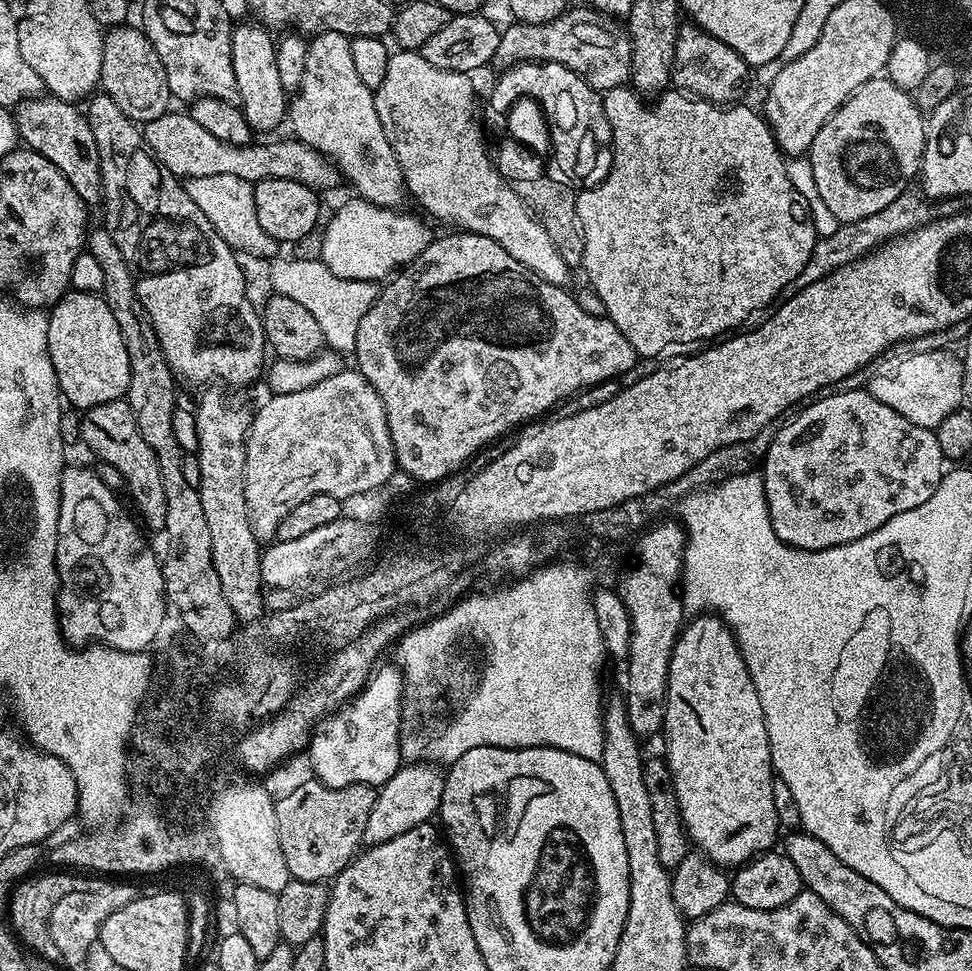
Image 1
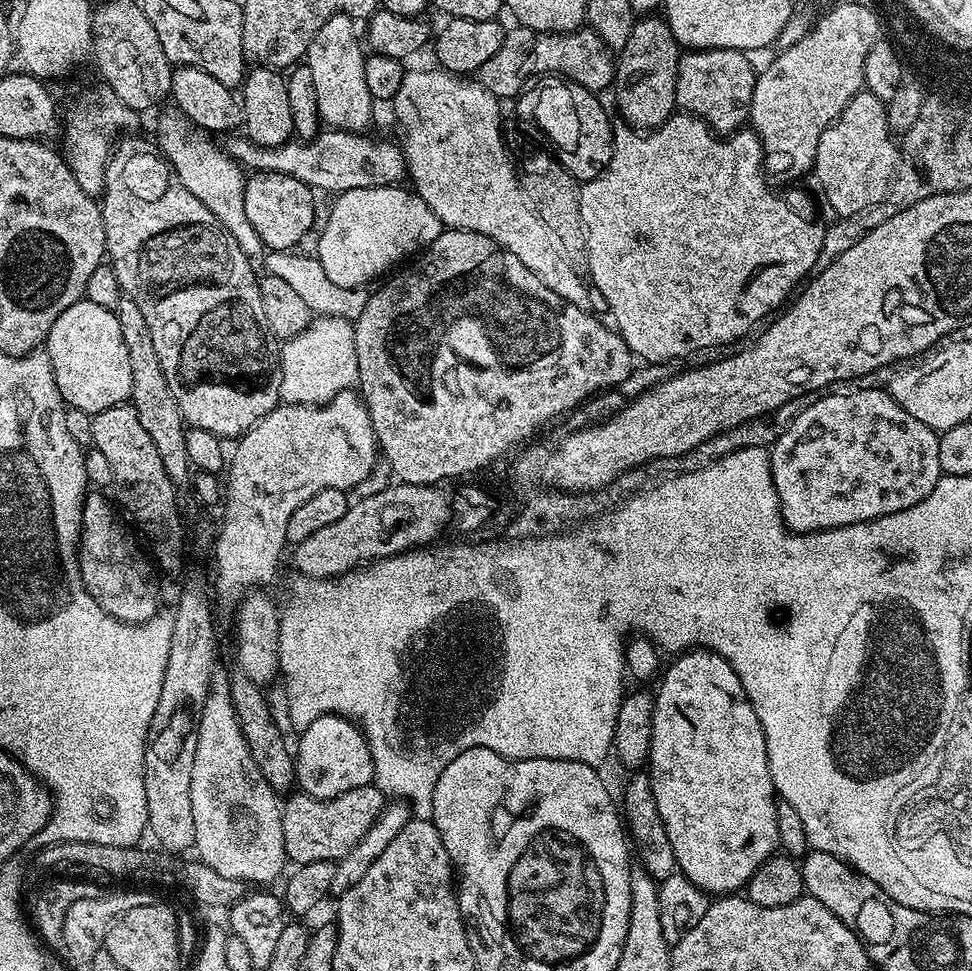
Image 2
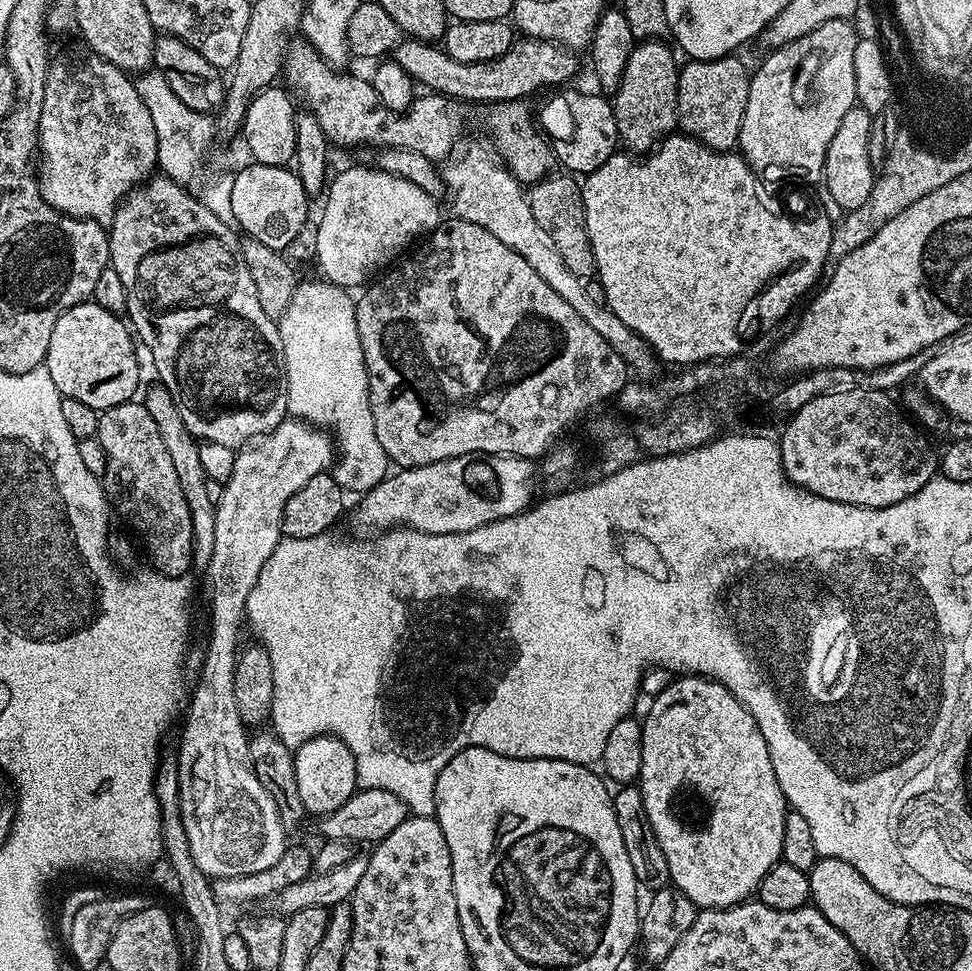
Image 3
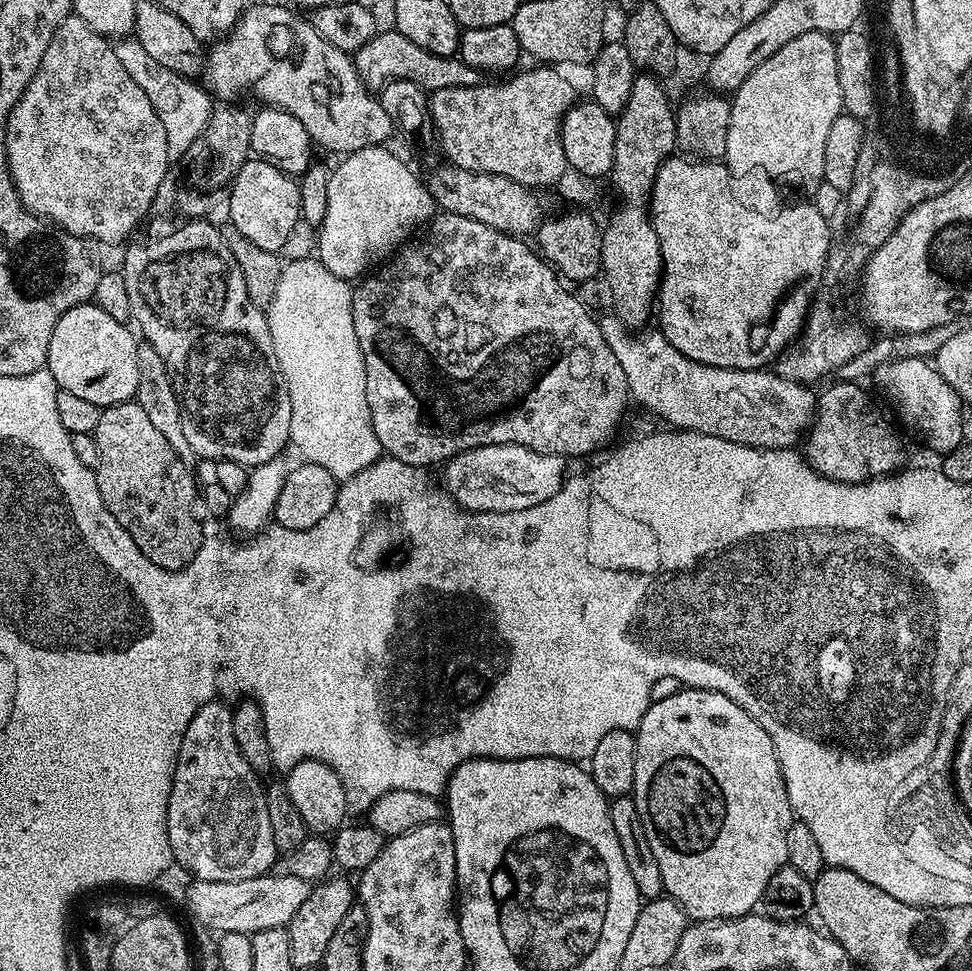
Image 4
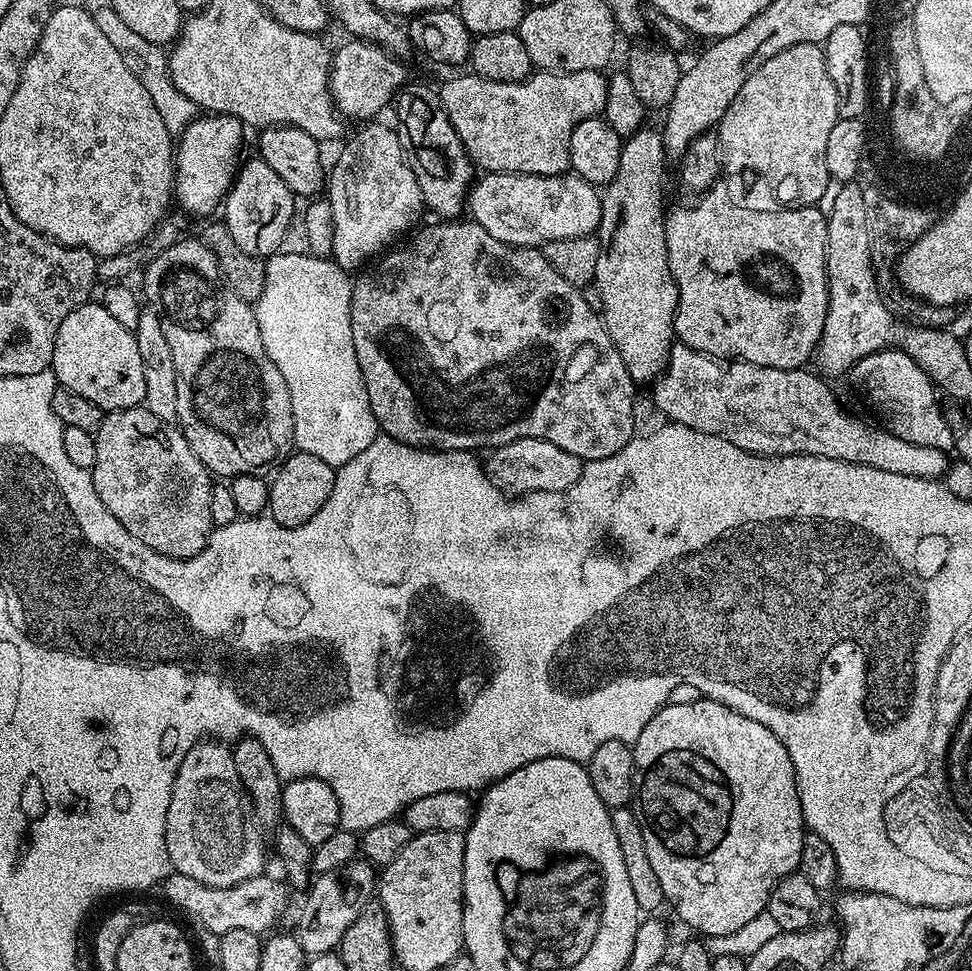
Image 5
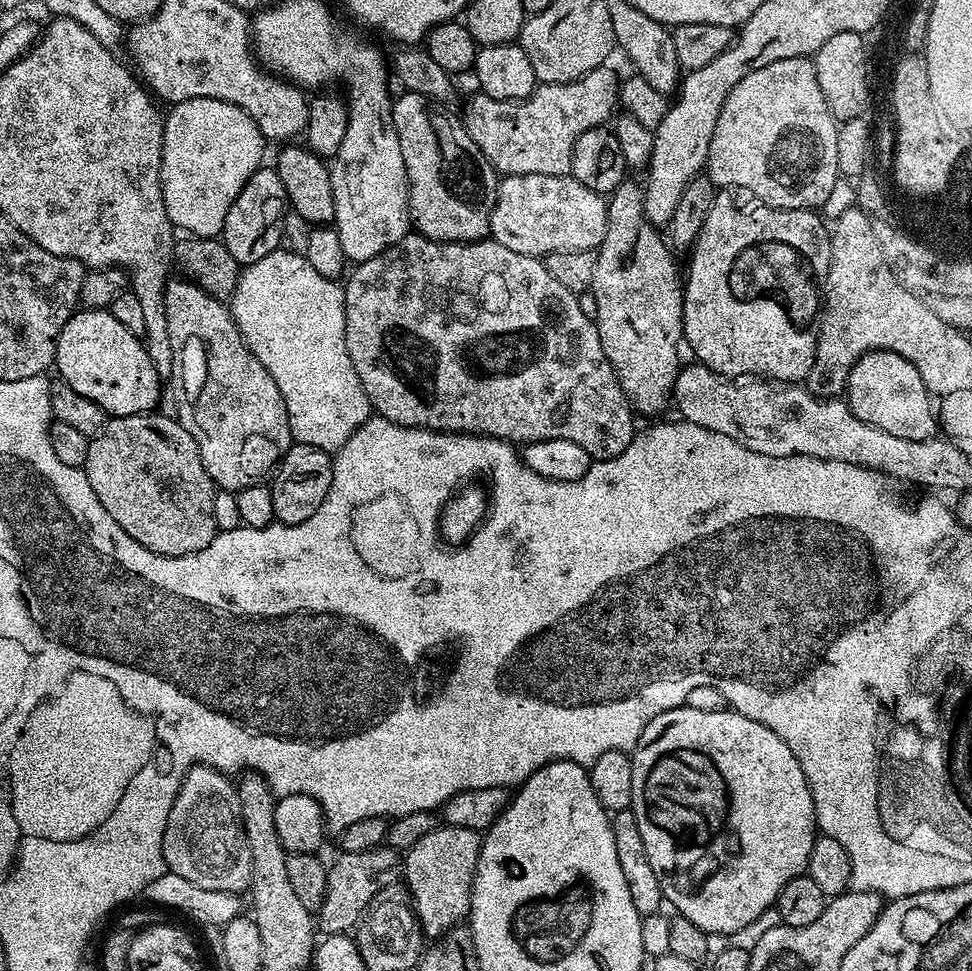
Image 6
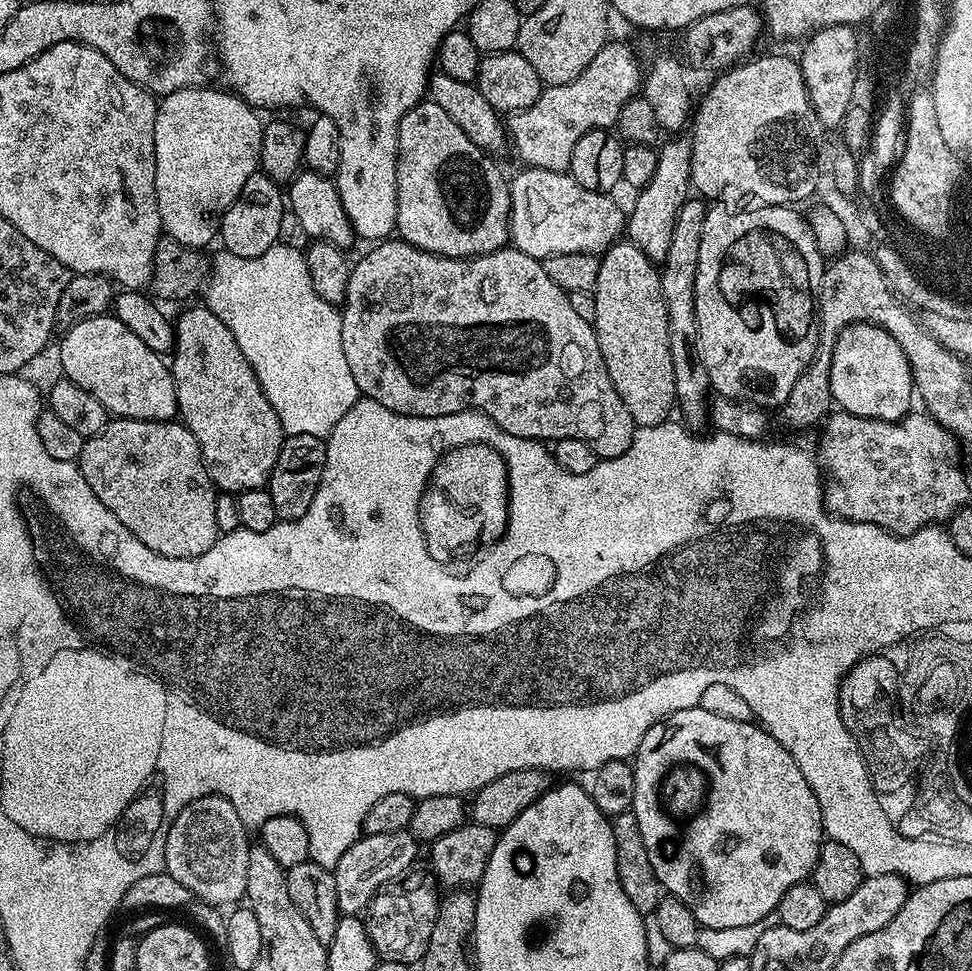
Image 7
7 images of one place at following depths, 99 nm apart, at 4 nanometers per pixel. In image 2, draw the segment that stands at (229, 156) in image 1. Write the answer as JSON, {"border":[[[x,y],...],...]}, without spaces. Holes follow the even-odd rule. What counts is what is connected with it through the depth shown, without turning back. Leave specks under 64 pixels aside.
{"border":[[[324,130],[312,140],[289,142],[280,146],[258,146],[253,140],[248,139],[247,135],[236,134],[229,139],[233,140],[229,142],[228,146],[226,145],[226,152],[244,170],[251,170],[253,173],[281,172],[287,176],[298,178],[298,182],[307,184],[317,193],[339,194],[351,188],[387,188],[399,185],[406,176],[401,145],[399,143],[387,144],[384,140],[367,140],[366,137],[367,135],[355,132]]]}

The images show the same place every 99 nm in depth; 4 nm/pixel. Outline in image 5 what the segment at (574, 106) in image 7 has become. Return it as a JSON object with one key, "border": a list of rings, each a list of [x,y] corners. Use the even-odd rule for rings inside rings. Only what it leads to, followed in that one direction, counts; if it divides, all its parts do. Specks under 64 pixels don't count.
{"border":[[[543,70],[533,71],[531,76],[520,82],[494,82],[490,78],[482,78],[475,74],[468,76],[456,76],[453,80],[448,80],[444,85],[438,88],[438,103],[444,109],[449,122],[454,126],[458,138],[464,143],[466,154],[477,169],[484,172],[517,172],[527,176],[562,176],[570,168],[570,134],[578,126],[578,122],[591,120],[599,117],[606,106],[606,86],[608,85],[608,76],[603,71],[578,70],[577,72],[545,72]]]}

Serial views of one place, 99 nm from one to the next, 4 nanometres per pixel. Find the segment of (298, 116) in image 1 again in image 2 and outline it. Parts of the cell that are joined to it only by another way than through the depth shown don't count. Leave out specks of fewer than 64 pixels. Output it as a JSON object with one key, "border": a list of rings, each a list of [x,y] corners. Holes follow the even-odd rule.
{"border":[[[331,16],[322,30],[314,34],[308,47],[306,63],[310,66],[310,74],[314,74],[314,90],[318,90],[318,114],[321,121],[329,129],[360,134],[372,120],[374,101],[370,89],[366,87],[365,53],[360,52],[362,36],[356,33],[356,28],[357,21],[351,16]]]}

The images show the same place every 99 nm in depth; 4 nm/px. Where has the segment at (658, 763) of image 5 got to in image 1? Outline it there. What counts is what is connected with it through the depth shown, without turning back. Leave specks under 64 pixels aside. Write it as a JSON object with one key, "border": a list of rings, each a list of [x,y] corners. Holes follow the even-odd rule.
{"border":[[[696,614],[691,617],[681,627],[680,636],[676,640],[676,645],[670,658],[670,670],[668,671],[668,693],[666,694],[666,714],[664,715],[664,726],[662,737],[664,736],[664,748],[668,769],[672,775],[673,794],[676,795],[680,817],[684,823],[684,830],[688,834],[689,841],[699,851],[703,852],[713,864],[723,866],[732,870],[742,864],[747,864],[749,860],[767,852],[773,847],[778,833],[778,821],[774,810],[774,769],[772,766],[772,755],[770,754],[770,742],[768,741],[768,731],[766,722],[762,714],[762,702],[758,698],[758,690],[754,690],[754,682],[750,678],[750,670],[746,670],[746,662],[742,658],[740,648],[736,645],[736,637],[732,631],[724,625],[724,621],[715,614]]]}

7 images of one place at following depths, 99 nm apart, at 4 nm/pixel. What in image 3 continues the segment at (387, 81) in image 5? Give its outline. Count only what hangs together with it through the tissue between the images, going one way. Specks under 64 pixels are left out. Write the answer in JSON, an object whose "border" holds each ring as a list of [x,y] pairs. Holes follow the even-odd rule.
{"border":[[[401,39],[394,51],[397,64],[410,74],[417,85],[426,87],[436,94],[443,94],[457,102],[469,100],[472,104],[508,104],[512,100],[524,100],[531,92],[539,88],[564,86],[567,80],[572,80],[579,70],[580,64],[576,61],[577,53],[570,48],[564,48],[549,40],[517,39],[502,54],[502,58],[494,58],[490,62],[458,62],[444,52],[443,47],[432,42]]]}

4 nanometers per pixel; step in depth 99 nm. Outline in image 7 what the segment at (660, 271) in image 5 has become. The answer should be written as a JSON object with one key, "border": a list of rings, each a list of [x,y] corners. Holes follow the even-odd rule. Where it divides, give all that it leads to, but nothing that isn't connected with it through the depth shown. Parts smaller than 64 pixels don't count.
{"border":[[[621,239],[600,256],[594,295],[598,350],[602,350],[602,362],[606,362],[618,398],[630,410],[636,428],[665,423],[677,403],[674,362],[670,358],[670,326],[657,265],[631,240]]]}

